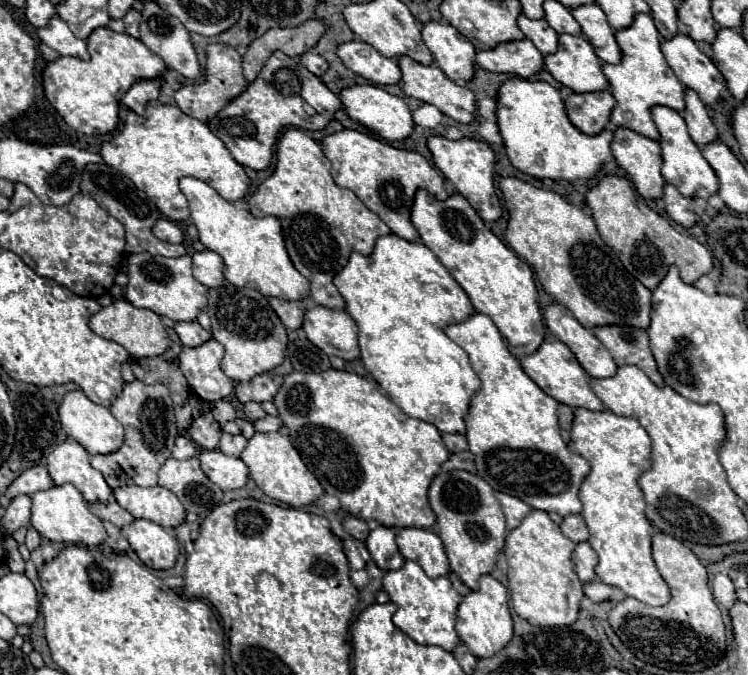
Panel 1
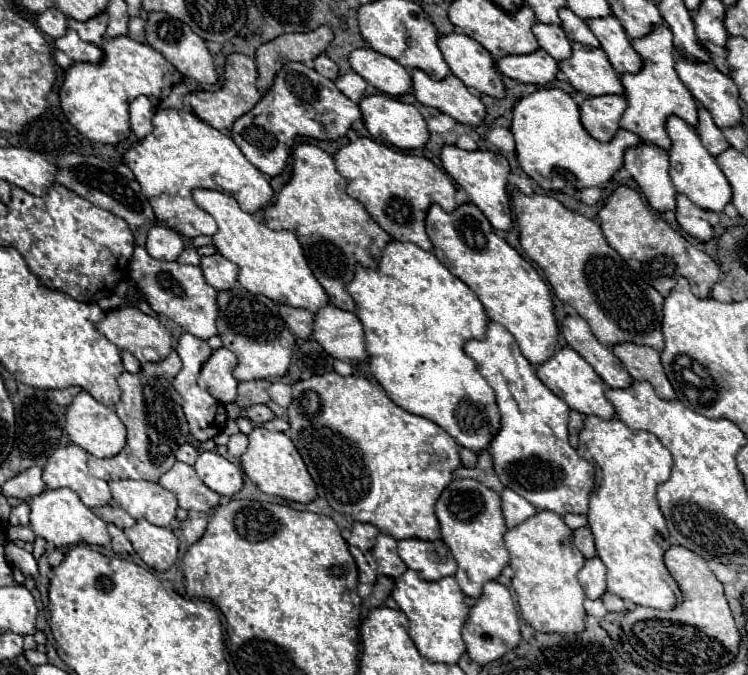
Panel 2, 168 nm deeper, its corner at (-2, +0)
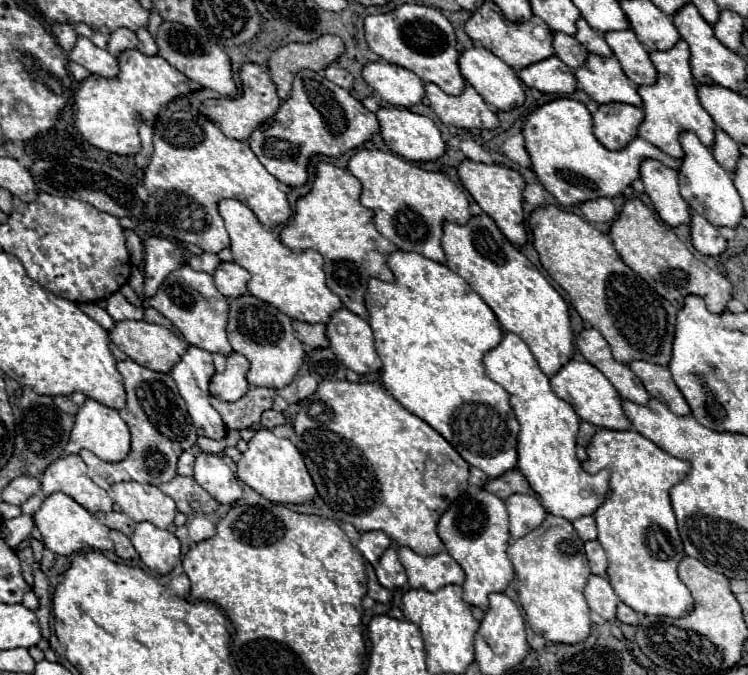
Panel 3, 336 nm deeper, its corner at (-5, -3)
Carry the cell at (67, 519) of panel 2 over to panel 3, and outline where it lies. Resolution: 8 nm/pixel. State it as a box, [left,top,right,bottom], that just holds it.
[34,492,114,556]

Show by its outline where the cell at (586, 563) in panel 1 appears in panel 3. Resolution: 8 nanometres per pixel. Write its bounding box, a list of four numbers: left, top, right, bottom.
[584,576,618,620]

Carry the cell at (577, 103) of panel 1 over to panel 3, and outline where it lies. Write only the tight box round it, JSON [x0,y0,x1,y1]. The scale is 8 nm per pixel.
[594,102,642,150]

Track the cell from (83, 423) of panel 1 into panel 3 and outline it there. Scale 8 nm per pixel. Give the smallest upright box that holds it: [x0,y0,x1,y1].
[66,398,130,462]

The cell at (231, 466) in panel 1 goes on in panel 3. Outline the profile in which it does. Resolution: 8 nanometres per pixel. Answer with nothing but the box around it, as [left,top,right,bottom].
[194,452,242,504]

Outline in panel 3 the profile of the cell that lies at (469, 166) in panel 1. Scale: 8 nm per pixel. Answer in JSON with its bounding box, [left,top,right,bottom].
[458,160,528,246]

